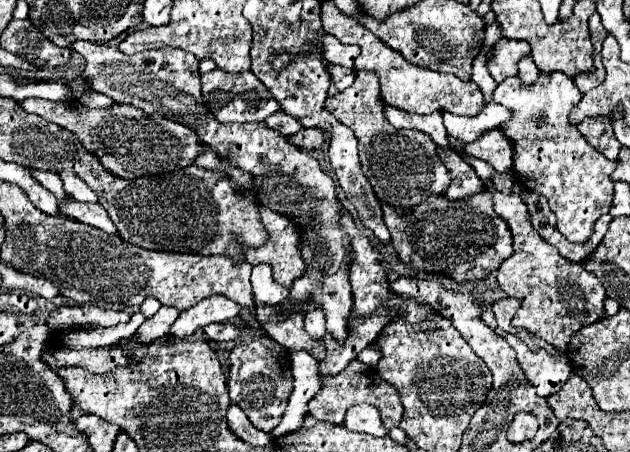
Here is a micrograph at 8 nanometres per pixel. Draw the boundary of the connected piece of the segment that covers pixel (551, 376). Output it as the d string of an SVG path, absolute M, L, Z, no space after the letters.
M490 307L482 313L482 321L492 331L496 331L496 335L504 337L506 343L516 351L518 365L524 371L524 375L528 379L528 385L532 385L540 397L552 395L552 391L558 391L566 383L566 379L572 373L572 365L570 365L570 359L566 355L552 357L546 349L540 349L538 353L528 351L526 343L520 337L508 335L508 333L504 333L496 327L496 321L494 321L494 315L492 315Z

